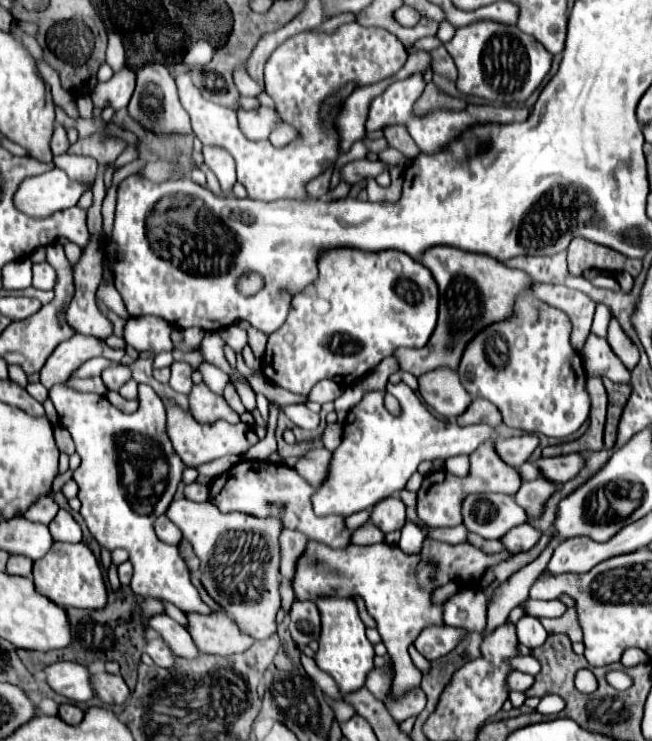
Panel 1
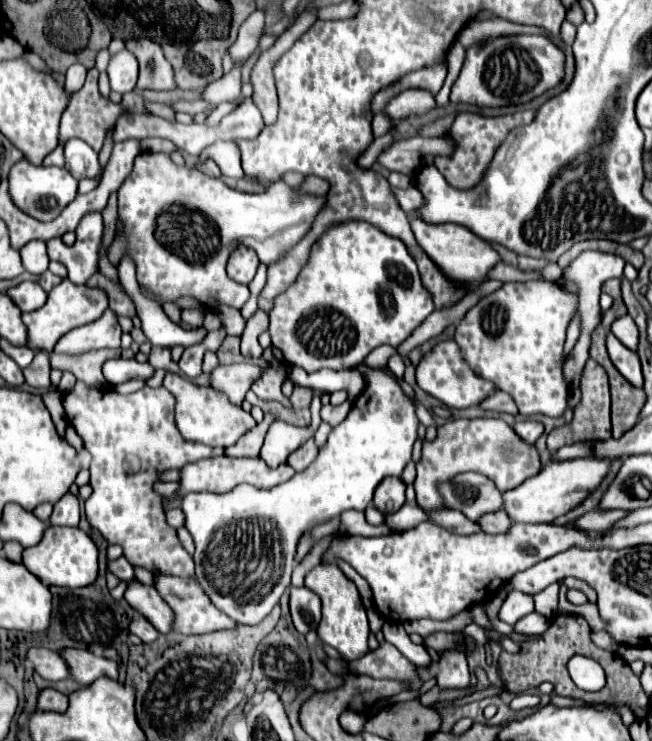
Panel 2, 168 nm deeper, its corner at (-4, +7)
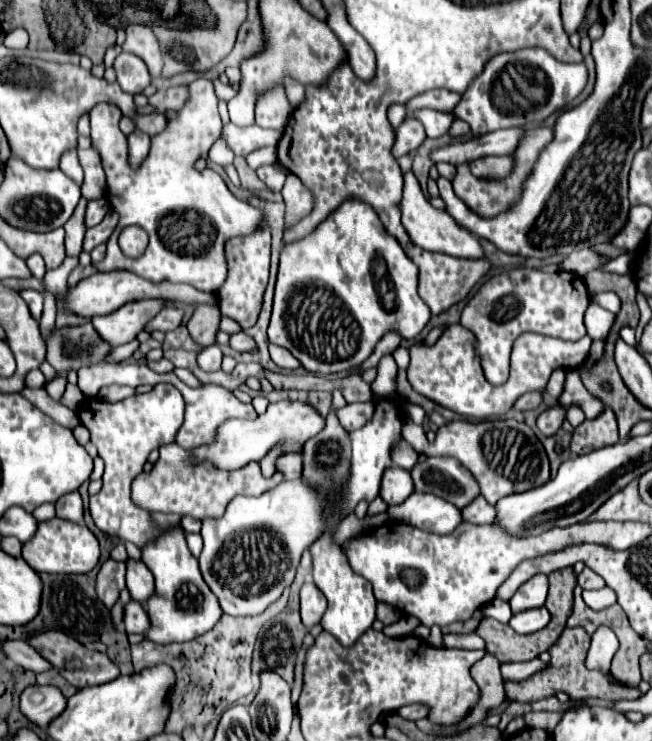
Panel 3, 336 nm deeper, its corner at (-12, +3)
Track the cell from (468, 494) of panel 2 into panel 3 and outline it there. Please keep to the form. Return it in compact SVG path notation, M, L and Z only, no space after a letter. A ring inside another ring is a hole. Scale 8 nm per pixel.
M426 458L412 470L416 492L428 492L454 504L458 510L480 496L480 486L456 458Z

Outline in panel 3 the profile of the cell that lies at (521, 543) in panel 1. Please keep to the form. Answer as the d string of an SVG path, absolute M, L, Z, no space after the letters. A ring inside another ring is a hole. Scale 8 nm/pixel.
M478 496L470 506L464 508L462 516L470 524L494 524L496 508L492 504L488 504L482 496Z

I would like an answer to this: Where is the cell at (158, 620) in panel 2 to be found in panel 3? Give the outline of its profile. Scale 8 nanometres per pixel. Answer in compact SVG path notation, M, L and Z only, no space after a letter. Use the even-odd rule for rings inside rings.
M128 558L126 562L128 572L126 572L126 588L130 592L130 598L146 604L148 598L154 594L154 576L152 572L146 568L144 562L136 562L132 558Z

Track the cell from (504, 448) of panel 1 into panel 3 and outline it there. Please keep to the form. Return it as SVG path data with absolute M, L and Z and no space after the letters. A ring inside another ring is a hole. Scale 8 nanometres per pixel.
M558 404L550 410L544 410L540 416L538 416L538 430L544 434L544 436L554 436L558 432L558 428L562 426L562 420L564 420L564 408Z

